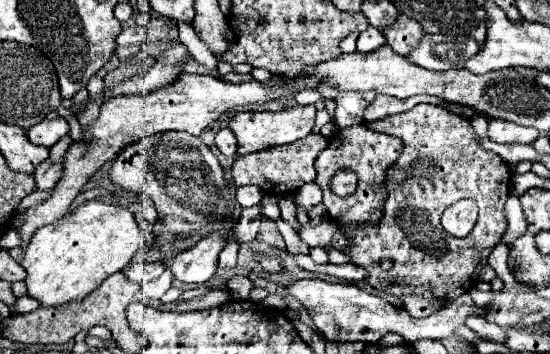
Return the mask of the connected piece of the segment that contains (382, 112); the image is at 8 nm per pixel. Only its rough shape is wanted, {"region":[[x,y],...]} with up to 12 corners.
{"region":[[376,95],[364,111],[364,121],[406,113],[418,103],[446,109],[446,101],[432,95],[408,99]]}

